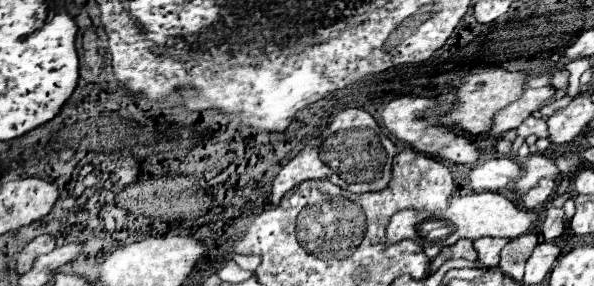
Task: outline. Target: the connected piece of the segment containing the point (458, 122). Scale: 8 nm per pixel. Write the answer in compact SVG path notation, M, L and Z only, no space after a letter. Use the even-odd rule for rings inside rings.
M504 68L478 70L464 78L464 82L454 90L454 96L456 96L454 106L448 110L448 114L436 116L436 120L440 124L456 128L456 130L464 130L470 134L482 134L490 128L492 116L496 110L504 108L506 104L510 104L510 102L518 100L518 96L522 96L524 80L526 80L524 72L508 72Z

